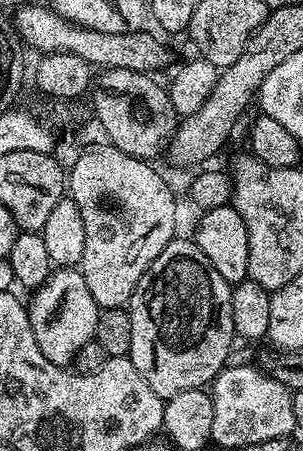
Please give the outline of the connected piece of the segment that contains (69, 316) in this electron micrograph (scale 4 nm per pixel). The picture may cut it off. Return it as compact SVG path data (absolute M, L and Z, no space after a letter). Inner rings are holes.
M56 267L31 294L32 301L27 302L30 331L34 331L38 351L42 351L50 363L71 366L82 347L96 340L102 305L96 302L92 293L95 293L93 286L89 285L87 276L79 268Z

